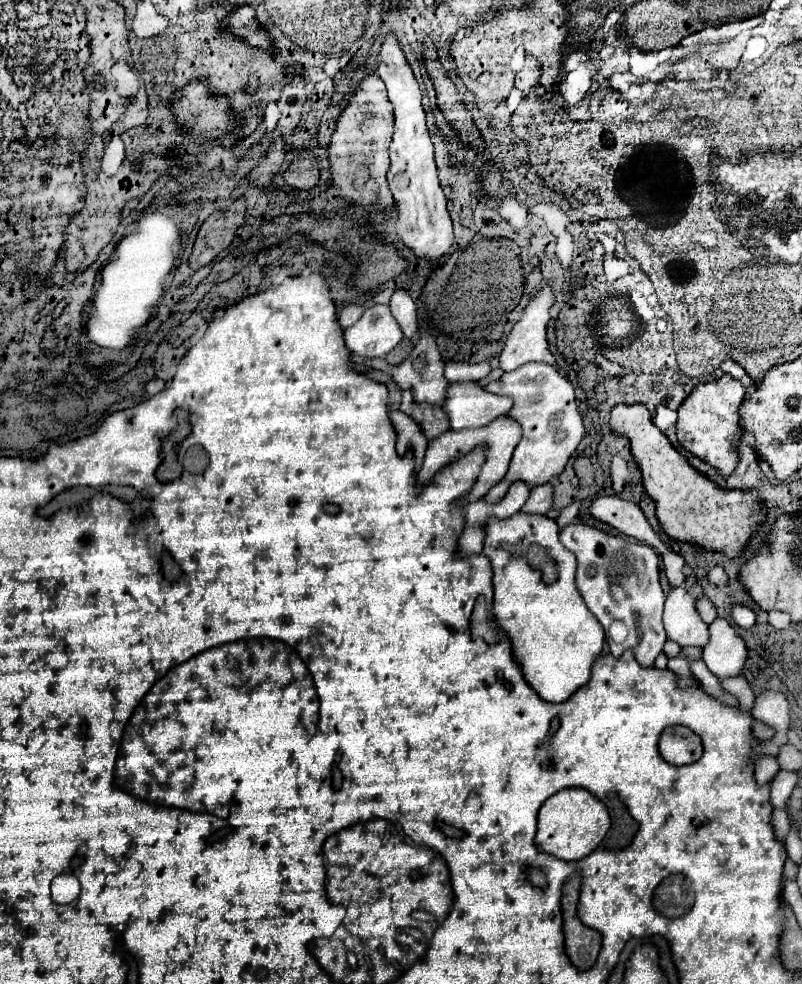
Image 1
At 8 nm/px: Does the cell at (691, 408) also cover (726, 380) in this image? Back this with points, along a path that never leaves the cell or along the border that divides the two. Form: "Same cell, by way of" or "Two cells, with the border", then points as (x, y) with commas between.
Same cell, by way of (706, 397)

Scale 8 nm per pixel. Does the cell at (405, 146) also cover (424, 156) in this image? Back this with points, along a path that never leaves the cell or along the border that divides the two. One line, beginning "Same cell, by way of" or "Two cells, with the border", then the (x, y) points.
Same cell, by way of (415, 149)

